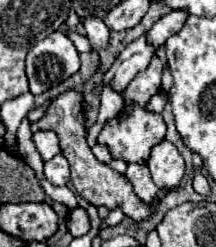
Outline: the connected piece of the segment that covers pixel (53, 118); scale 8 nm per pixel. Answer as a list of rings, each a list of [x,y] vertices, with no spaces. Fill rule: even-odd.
[[[67,90],[63,94],[59,94],[57,98],[53,98],[49,110],[45,112],[45,116],[37,122],[31,124],[31,130],[33,132],[39,132],[39,130],[53,130],[57,136],[59,136],[59,142],[61,142],[61,154],[67,158],[69,166],[71,166],[71,180],[75,184],[75,192],[85,198],[89,204],[93,206],[107,206],[109,210],[121,206],[125,216],[133,218],[133,220],[145,220],[151,216],[151,206],[143,204],[135,192],[133,192],[133,186],[131,182],[117,174],[115,170],[111,170],[111,166],[107,164],[101,164],[91,148],[87,146],[87,140],[85,140],[85,114],[83,114],[83,94],[81,92],[75,92],[75,90]]]

